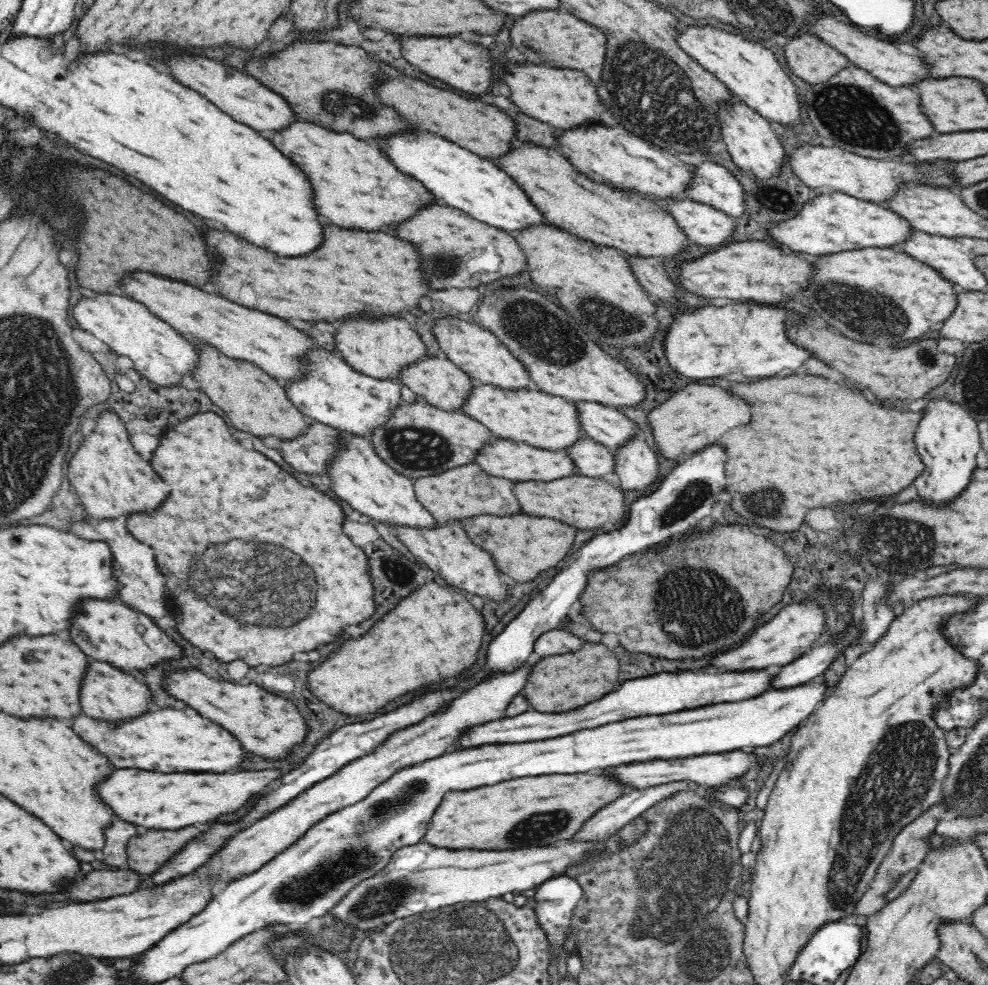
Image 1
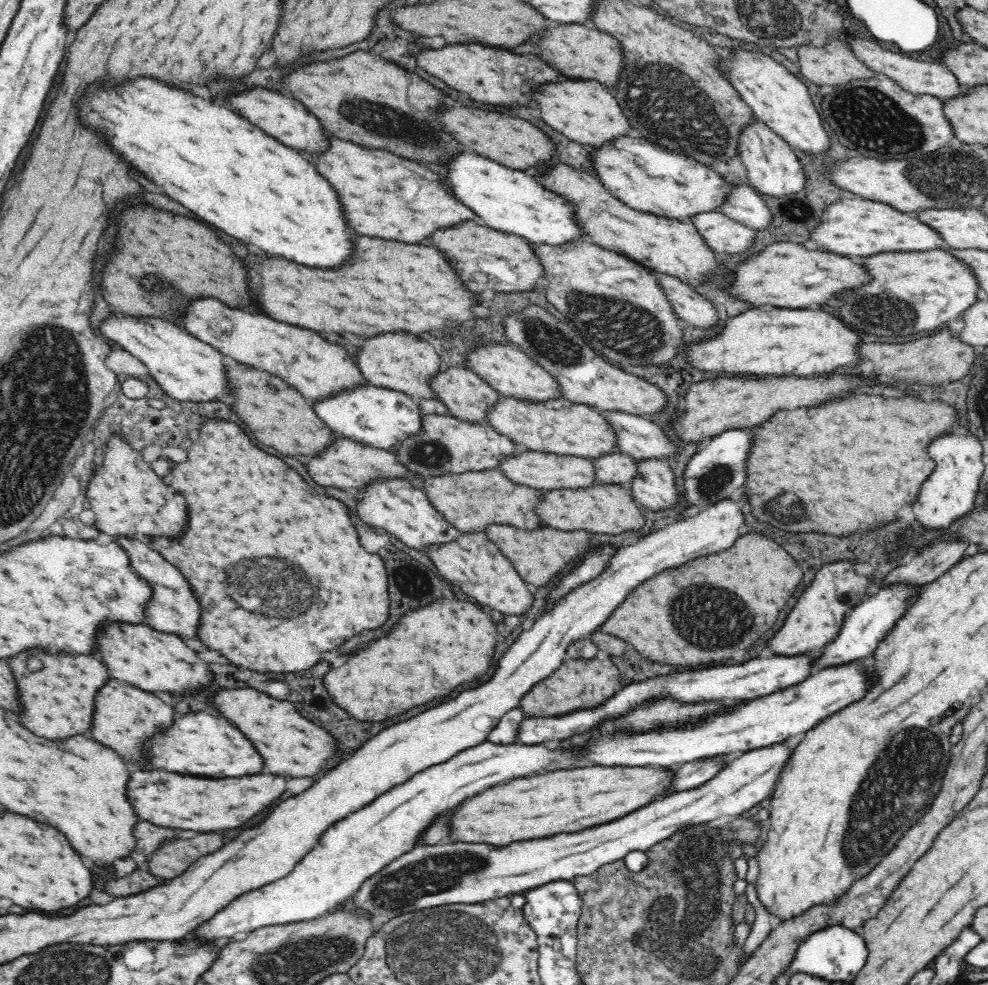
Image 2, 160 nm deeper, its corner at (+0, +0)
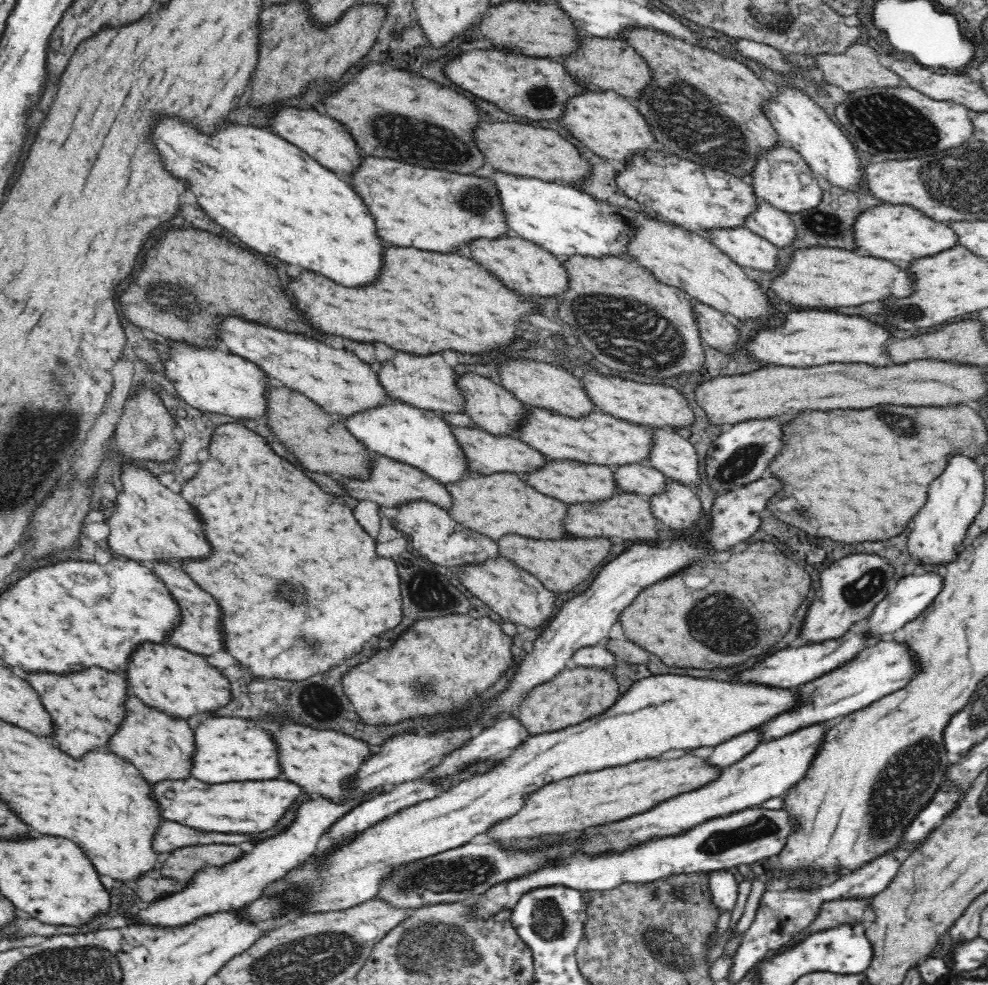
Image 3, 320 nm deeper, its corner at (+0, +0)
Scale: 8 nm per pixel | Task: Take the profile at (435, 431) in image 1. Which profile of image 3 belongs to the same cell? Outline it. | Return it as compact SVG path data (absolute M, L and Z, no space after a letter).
M452 426L454 436L459 446L464 451L468 463L470 463L470 471L474 471L474 475L492 475L496 473L513 473L518 476L526 476L526 472L534 470L538 472L538 468L548 464L548 458L538 453L535 448L529 444L522 442L520 439L509 436L494 436L482 428L464 428Z

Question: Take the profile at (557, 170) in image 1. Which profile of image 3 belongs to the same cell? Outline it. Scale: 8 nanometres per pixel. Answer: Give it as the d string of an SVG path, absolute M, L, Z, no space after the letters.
M622 209L629 222L637 228L637 233L629 242L630 256L650 270L664 284L684 291L691 300L704 303L719 313L730 314L738 320L762 320L776 316L774 305L768 295L754 280L750 280L741 266L736 265L714 243L706 241L692 231L663 221L650 219L647 215Z

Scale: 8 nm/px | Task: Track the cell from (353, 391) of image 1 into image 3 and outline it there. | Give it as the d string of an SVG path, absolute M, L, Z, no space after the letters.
M391 399L384 406L368 409L344 421L346 428L374 454L414 465L444 486L462 482L474 475L454 436L452 425L434 411L418 409L404 401Z

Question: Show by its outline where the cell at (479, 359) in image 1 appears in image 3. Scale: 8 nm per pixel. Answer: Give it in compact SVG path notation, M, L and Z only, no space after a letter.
M510 360L504 362L496 379L520 402L531 407L546 409L570 418L582 418L598 411L592 399L585 392L584 383L577 373L564 372L552 364L532 360Z

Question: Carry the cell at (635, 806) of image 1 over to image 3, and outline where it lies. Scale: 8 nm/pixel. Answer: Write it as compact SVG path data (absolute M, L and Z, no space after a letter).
M758 728L731 738L724 744L716 746L708 760L718 768L724 768L724 766L730 766L734 762L740 762L740 758L750 754L760 743L765 741L763 740L763 734L762 728Z

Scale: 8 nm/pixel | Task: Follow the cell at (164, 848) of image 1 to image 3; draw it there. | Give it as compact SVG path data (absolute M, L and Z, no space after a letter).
M188 846L173 850L172 856L164 861L161 873L164 877L189 883L197 872L208 866L224 866L240 858L242 850L238 846Z

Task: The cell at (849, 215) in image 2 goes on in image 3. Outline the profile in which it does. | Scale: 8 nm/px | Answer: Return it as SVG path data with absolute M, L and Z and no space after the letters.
M880 205L859 214L853 226L859 252L904 266L930 258L958 245L958 237L948 222L938 222L910 205Z

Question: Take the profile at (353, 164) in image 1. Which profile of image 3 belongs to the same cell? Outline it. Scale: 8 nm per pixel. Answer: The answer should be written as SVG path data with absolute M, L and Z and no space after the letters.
M364 156L362 166L352 176L352 186L362 196L368 210L376 218L376 228L384 240L394 246L414 246L418 250L432 250L432 252L456 252L478 238L506 237L513 235L509 230L505 210L500 202L499 190L490 178L460 176L460 174L444 172L444 170L430 170L420 166L410 166L404 162L394 162L391 158Z

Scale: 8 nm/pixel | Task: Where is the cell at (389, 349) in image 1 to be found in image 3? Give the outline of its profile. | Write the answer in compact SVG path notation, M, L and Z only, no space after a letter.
M398 352L394 362L384 361L376 366L380 384L385 388L392 400L400 400L418 409L431 410L437 414L465 413L465 396L457 385L458 375L453 367L448 365L442 354L413 355Z

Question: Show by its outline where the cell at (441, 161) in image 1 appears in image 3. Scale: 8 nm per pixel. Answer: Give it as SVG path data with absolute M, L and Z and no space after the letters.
M502 171L490 176L499 190L513 235L544 247L562 261L574 255L596 258L614 256L636 261L630 256L627 246L637 233L637 228L617 205L596 200L592 195L568 184L516 177Z

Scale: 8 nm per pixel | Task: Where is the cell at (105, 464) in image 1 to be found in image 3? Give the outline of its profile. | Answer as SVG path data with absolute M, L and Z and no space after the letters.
M132 464L124 466L122 482L124 492L118 493L116 500L118 514L106 521L110 528L108 547L116 556L147 566L170 563L179 567L184 561L197 561L212 554L194 508L190 510L190 504L182 496L170 492L150 472Z

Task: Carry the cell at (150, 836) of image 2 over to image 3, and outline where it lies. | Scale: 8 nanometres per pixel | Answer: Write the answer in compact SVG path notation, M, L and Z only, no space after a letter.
M166 820L154 836L154 850L156 852L172 852L173 850L196 846L196 844L242 844L254 842L254 836L246 834L218 834L218 832L200 832L178 822Z

